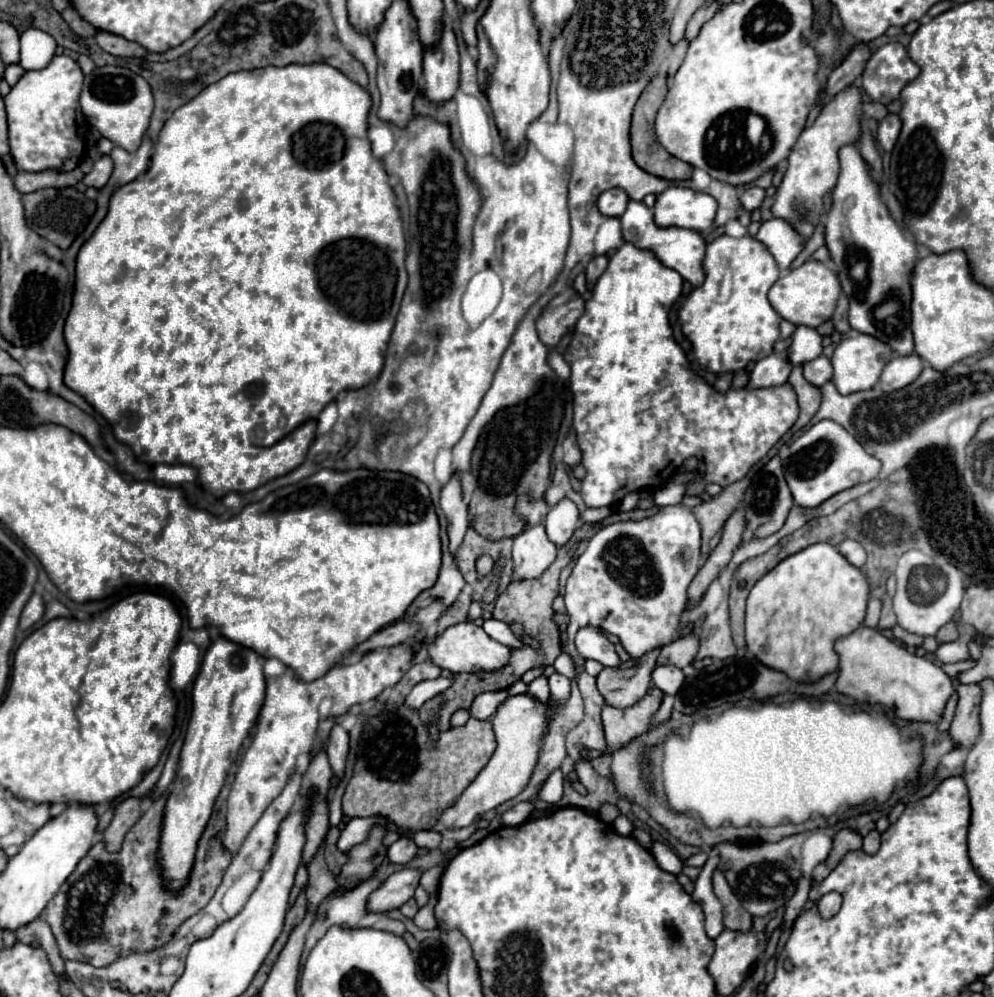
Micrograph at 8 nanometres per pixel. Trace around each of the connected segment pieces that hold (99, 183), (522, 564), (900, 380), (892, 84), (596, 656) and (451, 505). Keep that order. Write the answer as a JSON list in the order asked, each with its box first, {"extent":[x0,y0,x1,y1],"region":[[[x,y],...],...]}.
[{"extent":[82,155,114,189],"region":[[[102,155],[102,157],[94,163],[92,171],[84,175],[82,183],[84,183],[86,187],[96,187],[96,189],[104,187],[106,181],[110,179],[110,175],[112,175],[112,167],[114,167],[114,165],[112,165],[112,159],[110,159],[108,155]]]},{"extent":[514,525,558,579],"region":[[[544,525],[526,527],[514,537],[514,579],[534,579],[542,575],[554,563],[556,551],[558,547],[546,537]]]},{"extent":[878,355,922,393],"region":[[[918,355],[908,357],[892,357],[886,363],[886,369],[882,369],[882,377],[878,381],[878,387],[886,393],[902,389],[910,385],[922,371],[922,361]]]},{"extent":[862,43,920,105],"region":[[[886,43],[866,63],[862,85],[872,101],[888,105],[898,99],[902,87],[916,79],[918,73],[920,69],[910,61],[904,45]]]},{"extent":[574,625,622,667],"region":[[[588,625],[588,627],[578,629],[574,645],[584,659],[600,661],[606,667],[620,667],[622,665],[616,649],[614,649],[614,643],[610,643],[606,633],[598,627]]]},{"extent":[440,475,468,555],"region":[[[454,475],[454,477],[448,481],[448,485],[442,489],[440,509],[444,511],[446,521],[448,521],[450,553],[456,555],[456,551],[458,551],[462,539],[464,539],[464,533],[466,533],[466,529],[468,529],[468,521],[466,521],[468,507],[466,507],[464,495],[462,495],[460,479],[458,479],[456,475]]]}]

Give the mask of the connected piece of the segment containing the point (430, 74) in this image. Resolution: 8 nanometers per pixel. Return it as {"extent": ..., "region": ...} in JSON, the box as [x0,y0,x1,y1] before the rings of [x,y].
{"extent":[424,25,458,105],"region":[[[444,25],[440,45],[424,51],[424,97],[436,105],[452,99],[458,91],[458,45],[452,29]]]}

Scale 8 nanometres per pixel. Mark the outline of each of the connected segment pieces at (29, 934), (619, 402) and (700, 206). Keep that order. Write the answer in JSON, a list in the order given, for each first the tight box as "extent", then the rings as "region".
[{"extent":[16,919,66,977],"region":[[[36,919],[36,921],[32,921],[32,923],[24,925],[24,927],[20,927],[20,929],[16,931],[16,937],[18,937],[20,943],[26,943],[26,945],[38,943],[38,945],[46,951],[46,955],[48,955],[48,959],[50,959],[50,963],[52,963],[54,973],[60,975],[60,977],[66,975],[66,973],[64,973],[64,959],[62,959],[60,953],[58,953],[54,935],[52,935],[52,931],[50,931],[50,927],[48,927],[46,921]]]},{"extent":[564,243,798,507],"region":[[[624,243],[610,257],[608,269],[598,279],[592,299],[578,319],[576,335],[564,359],[572,369],[574,429],[586,469],[580,495],[586,507],[612,507],[632,491],[662,487],[688,457],[704,461],[704,479],[708,483],[718,483],[722,487],[732,485],[740,481],[798,419],[796,393],[790,383],[770,389],[742,387],[718,393],[690,369],[688,357],[674,341],[668,321],[668,311],[682,293],[682,283],[684,279],[674,269],[664,267],[650,251]]]},{"extent":[652,185,718,231],"region":[[[674,185],[656,197],[656,205],[652,207],[652,213],[654,213],[654,221],[660,227],[676,225],[676,227],[684,227],[684,229],[704,231],[704,229],[712,227],[714,217],[716,217],[716,207],[718,207],[718,203],[708,193],[700,193],[700,191],[692,191],[688,187]]]}]

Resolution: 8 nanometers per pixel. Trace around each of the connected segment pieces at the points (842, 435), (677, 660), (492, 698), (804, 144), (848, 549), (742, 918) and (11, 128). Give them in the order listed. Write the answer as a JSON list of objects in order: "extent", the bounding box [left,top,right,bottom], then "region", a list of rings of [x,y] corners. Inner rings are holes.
[{"extent":[784,421,880,507],"region":[[[818,421],[790,445],[790,451],[792,455],[786,461],[784,473],[794,503],[800,507],[818,507],[832,495],[868,483],[880,473],[880,461],[866,453],[866,449],[836,421]]]},{"extent":[658,633,698,669],"region":[[[696,633],[684,635],[678,641],[672,641],[670,645],[662,647],[662,653],[658,657],[658,665],[676,665],[680,669],[684,669],[686,665],[690,665],[694,661],[698,653],[698,637]]]},{"extent":[470,690,509,719],"region":[[[507,690],[486,692],[478,695],[470,707],[474,719],[490,719],[498,711],[498,706],[509,697]]]},{"extent":[772,85,862,237],"region":[[[850,85],[842,93],[836,93],[822,107],[816,121],[804,129],[788,157],[788,171],[774,195],[776,201],[772,205],[772,213],[774,217],[792,221],[792,227],[800,231],[804,237],[810,237],[814,233],[814,227],[822,219],[822,199],[828,191],[836,187],[840,173],[838,149],[860,139],[862,133],[860,119],[862,119],[862,95],[858,87]]]},{"extent":[838,539,866,567],"region":[[[844,539],[840,545],[838,545],[838,551],[846,557],[848,563],[852,563],[854,567],[862,567],[866,563],[866,551],[864,547],[854,541],[854,539]]]},{"extent":[712,871,752,931],"region":[[[716,871],[712,881],[714,881],[714,893],[724,907],[724,927],[732,931],[748,931],[752,927],[752,917],[750,913],[746,913],[746,909],[742,909],[742,903],[734,897],[724,875]]]},{"extent":[4,55,88,171],"region":[[[54,55],[44,69],[26,71],[4,97],[10,153],[18,169],[44,171],[52,167],[58,171],[72,171],[78,167],[84,153],[84,137],[88,133],[86,117],[78,105],[82,81],[84,73],[74,59],[66,55]],[[30,155],[34,155],[34,159],[30,159]]]}]

